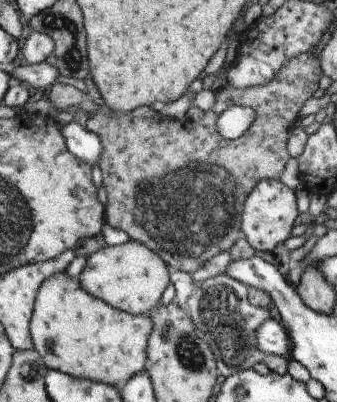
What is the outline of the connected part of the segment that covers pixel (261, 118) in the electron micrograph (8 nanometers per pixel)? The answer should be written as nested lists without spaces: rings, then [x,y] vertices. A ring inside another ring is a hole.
[[[302,53],[300,55],[293,56],[292,59],[288,59],[275,73],[274,76],[266,81],[264,84],[256,85],[254,87],[236,88],[236,87],[224,87],[214,92],[215,99],[213,105],[205,110],[196,121],[190,121],[190,119],[181,117],[180,119],[169,119],[168,117],[157,116],[153,117],[136,117],[122,115],[118,118],[112,118],[102,112],[93,112],[89,114],[84,124],[84,128],[91,133],[94,133],[100,141],[101,153],[99,156],[99,168],[101,170],[101,185],[106,191],[107,199],[103,206],[104,222],[106,222],[110,228],[114,227],[119,231],[124,231],[130,238],[141,242],[146,248],[149,248],[152,252],[155,252],[168,266],[172,269],[182,270],[189,275],[200,268],[205,262],[208,262],[210,258],[214,258],[216,254],[220,252],[229,252],[230,247],[241,236],[241,212],[243,210],[243,202],[247,197],[247,194],[255,187],[255,184],[262,179],[270,179],[278,181],[282,170],[284,170],[284,163],[288,160],[288,151],[286,151],[286,140],[290,135],[290,130],[294,128],[294,122],[298,115],[302,115],[303,111],[307,109],[309,102],[312,100],[312,93],[317,86],[318,77],[321,74],[318,57],[313,57],[310,54]],[[230,106],[248,106],[254,111],[254,119],[248,126],[248,128],[235,139],[224,139],[216,131],[216,118]]]

